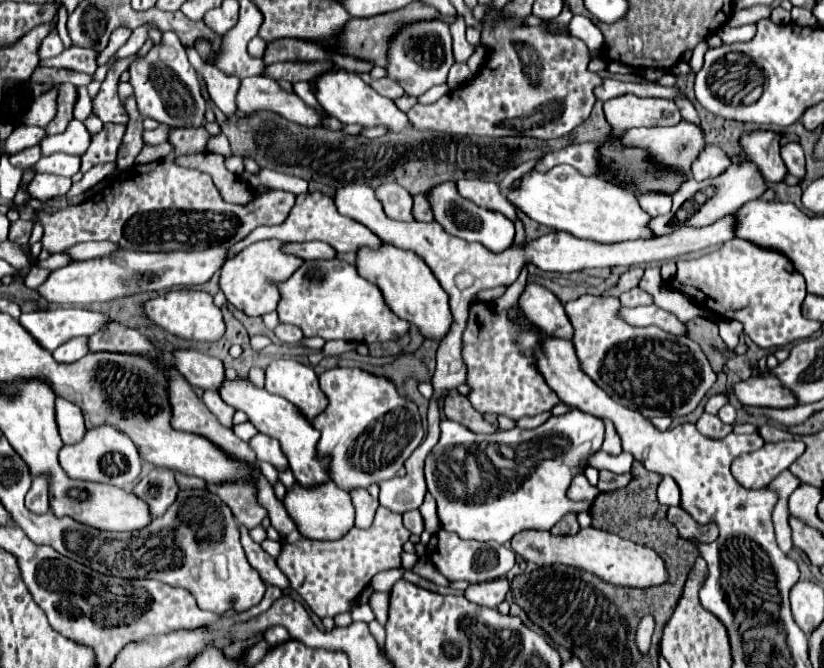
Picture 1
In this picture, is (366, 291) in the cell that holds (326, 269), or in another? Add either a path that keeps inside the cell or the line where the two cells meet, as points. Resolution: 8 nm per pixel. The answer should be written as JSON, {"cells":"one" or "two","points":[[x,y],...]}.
{"cells":"one","points":[[345,279]]}

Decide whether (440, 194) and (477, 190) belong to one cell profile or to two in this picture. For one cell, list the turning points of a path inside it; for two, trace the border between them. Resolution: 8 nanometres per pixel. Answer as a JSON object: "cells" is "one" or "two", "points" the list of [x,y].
{"cells":"two","points":[[455,181],[457,191],[465,199],[472,200],[474,204],[482,208],[501,212],[514,223]]}

